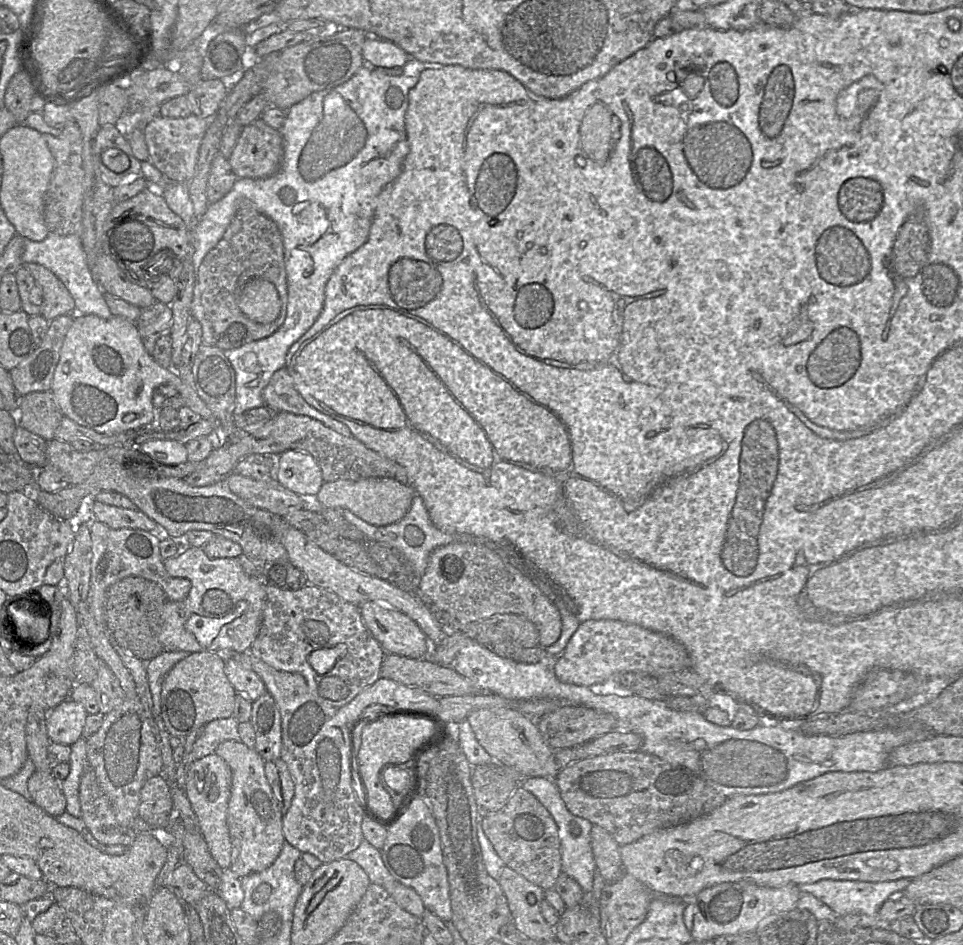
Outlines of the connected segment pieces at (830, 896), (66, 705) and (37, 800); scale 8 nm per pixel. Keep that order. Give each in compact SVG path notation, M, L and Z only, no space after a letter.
M900 878L885 882L865 882L850 880L820 880L799 885L801 893L810 893L828 905L836 916L877 915L882 904L891 897L902 894L911 879Z
M70 697L49 711L46 730L50 742L72 745L82 737L88 712Z
M35 771L28 779L27 787L33 802L47 814L57 817L65 811L66 800L60 781L51 772Z

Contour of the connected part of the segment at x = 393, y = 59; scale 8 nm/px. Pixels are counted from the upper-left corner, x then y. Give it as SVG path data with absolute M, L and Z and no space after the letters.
M373 36L366 38L362 54L364 64L373 68L403 67L409 59L409 55L396 44Z

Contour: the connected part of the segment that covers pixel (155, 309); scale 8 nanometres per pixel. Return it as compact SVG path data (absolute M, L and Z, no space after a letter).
M156 301L152 305L142 308L136 327L149 354L153 353L158 338L169 334L172 323L173 314L170 305Z

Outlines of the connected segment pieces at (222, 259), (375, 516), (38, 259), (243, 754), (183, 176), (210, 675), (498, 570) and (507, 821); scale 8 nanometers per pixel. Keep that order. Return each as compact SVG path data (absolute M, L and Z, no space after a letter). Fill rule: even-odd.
M240 207L222 239L203 258L197 280L205 315L213 327L214 346L223 351L235 349L273 334L285 321L288 302L283 239L276 223L255 207ZM253 278L270 281L279 294L281 311L272 323L259 324L250 320L237 304L239 290Z
M367 478L362 480L339 479L324 482L312 499L307 499L311 507L348 509L365 522L375 526L387 526L400 521L410 510L414 489L392 478Z
M49 233L42 241L25 239L22 264L29 263L37 263L48 268L62 281L74 300L76 315L92 314L103 319L113 316L104 299L104 291L93 279L81 237Z
M226 740L215 750L232 771L231 795L228 802L227 824L231 840L231 869L240 878L254 872L260 872L270 867L279 856L285 842L280 805L268 783L265 775L265 761L255 749L250 749L243 742Z
M194 114L185 118L156 116L144 129L149 160L170 181L189 183L195 173L199 149L208 128L208 123L208 119L200 118Z
M212 651L189 654L167 674L162 684L160 716L171 736L184 739L193 730L215 719L232 716L236 690L225 674L225 655Z
M450 543L435 549L430 554L428 566L415 594L430 608L432 613L433 610L441 610L449 614L460 625L468 625L496 614L523 616L536 626L539 632L539 646L546 648L559 638L562 628L560 613L548 597L553 590L543 581L536 583L537 577L526 572L526 569L516 560L517 555L512 555L510 559L502 559L497 553L483 545Z
M518 786L502 809L482 817L481 826L505 866L544 890L554 888L562 872L558 827L532 793Z

